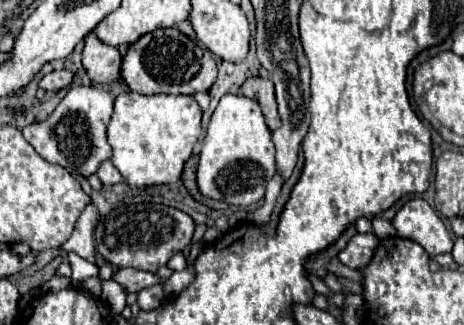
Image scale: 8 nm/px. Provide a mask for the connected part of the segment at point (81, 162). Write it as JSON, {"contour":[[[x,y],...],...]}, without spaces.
{"contour":[[[100,85],[70,87],[70,91],[60,101],[56,111],[40,123],[26,125],[22,129],[22,137],[46,161],[62,165],[68,171],[78,169],[84,177],[88,177],[90,173],[96,173],[102,161],[112,157],[112,149],[106,141],[106,127],[112,117],[112,109],[114,109],[114,99],[104,87]]]}

